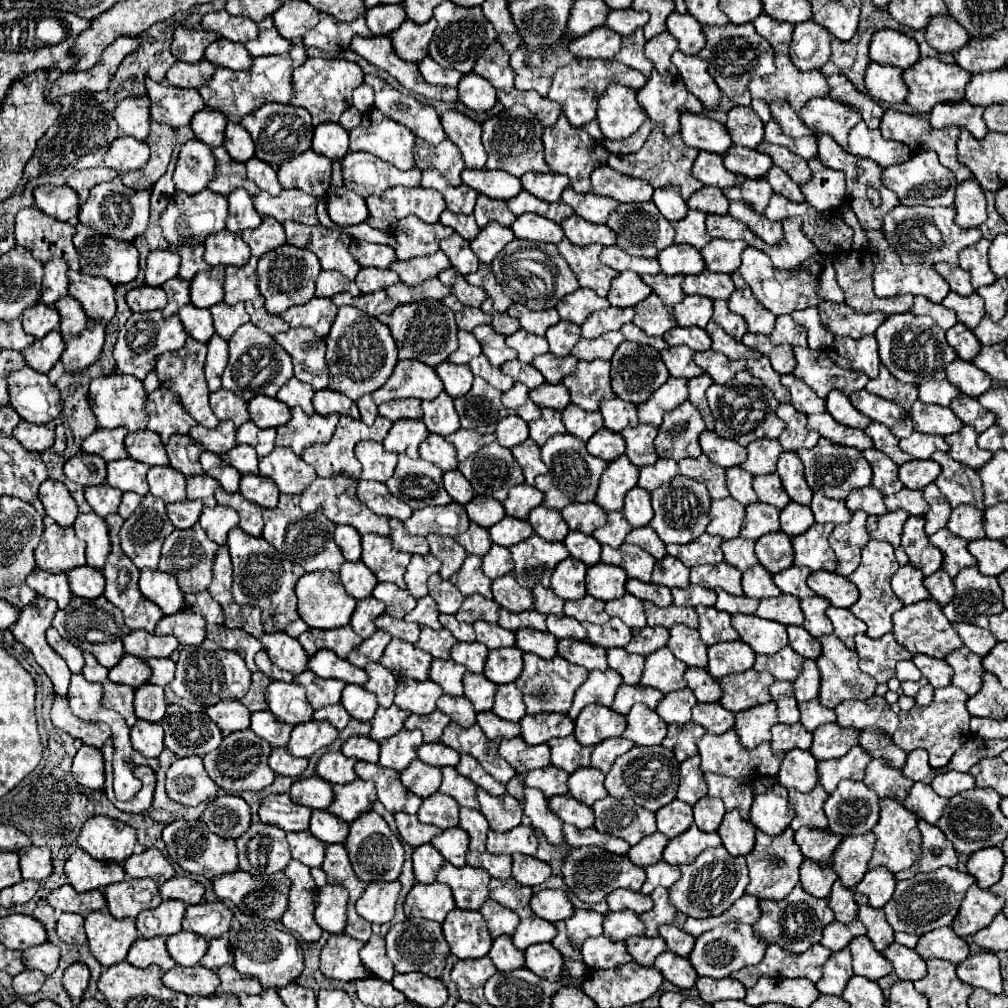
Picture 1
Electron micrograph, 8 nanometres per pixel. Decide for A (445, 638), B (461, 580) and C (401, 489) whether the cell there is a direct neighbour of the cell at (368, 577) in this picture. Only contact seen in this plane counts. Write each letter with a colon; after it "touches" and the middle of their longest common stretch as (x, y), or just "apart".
A: apart
B: apart
C: apart

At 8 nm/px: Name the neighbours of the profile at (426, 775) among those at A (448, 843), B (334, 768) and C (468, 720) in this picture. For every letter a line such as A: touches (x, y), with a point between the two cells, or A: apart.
A: apart
B: apart
C: apart

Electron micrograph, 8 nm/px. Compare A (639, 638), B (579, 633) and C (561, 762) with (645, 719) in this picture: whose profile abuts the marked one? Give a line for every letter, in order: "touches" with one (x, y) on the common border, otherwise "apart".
A: apart
B: apart
C: apart

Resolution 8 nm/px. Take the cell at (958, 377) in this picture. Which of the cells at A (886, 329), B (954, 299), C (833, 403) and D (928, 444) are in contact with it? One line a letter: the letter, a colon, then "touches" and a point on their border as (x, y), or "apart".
A: touches (947, 365)
B: apart
C: apart
D: apart

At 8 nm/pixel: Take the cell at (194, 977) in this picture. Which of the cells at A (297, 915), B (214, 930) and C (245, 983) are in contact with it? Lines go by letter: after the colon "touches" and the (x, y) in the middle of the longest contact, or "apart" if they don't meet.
A: apart
B: apart
C: touches (218, 981)

